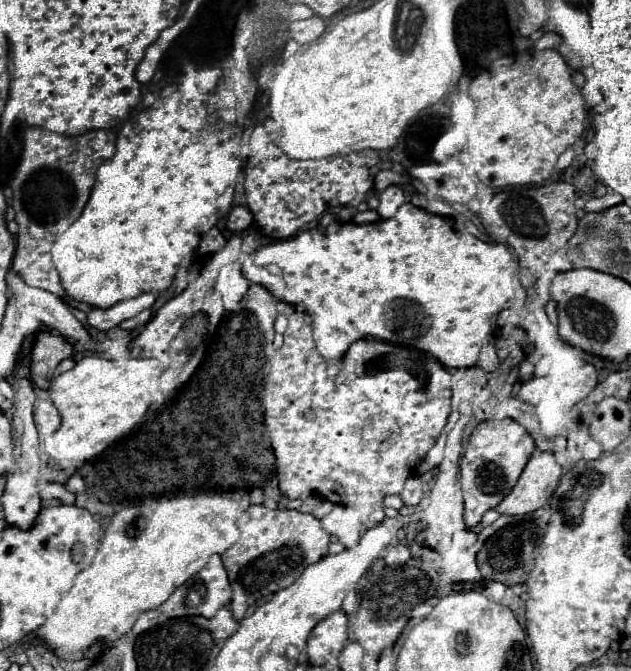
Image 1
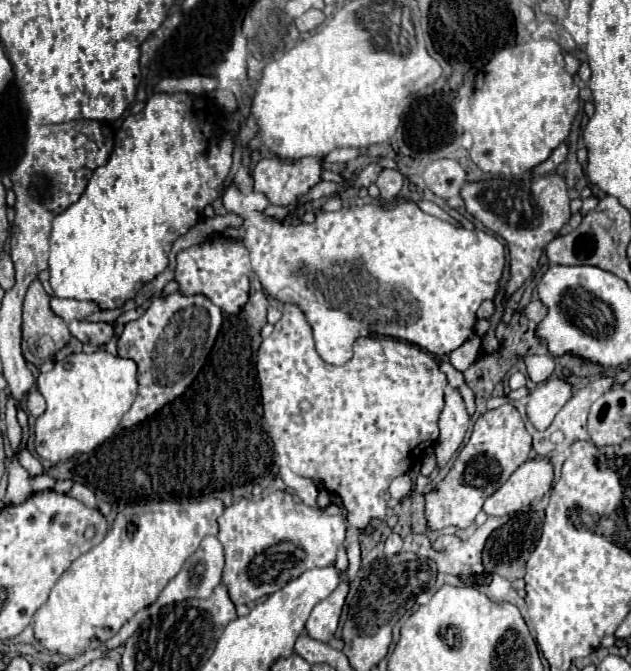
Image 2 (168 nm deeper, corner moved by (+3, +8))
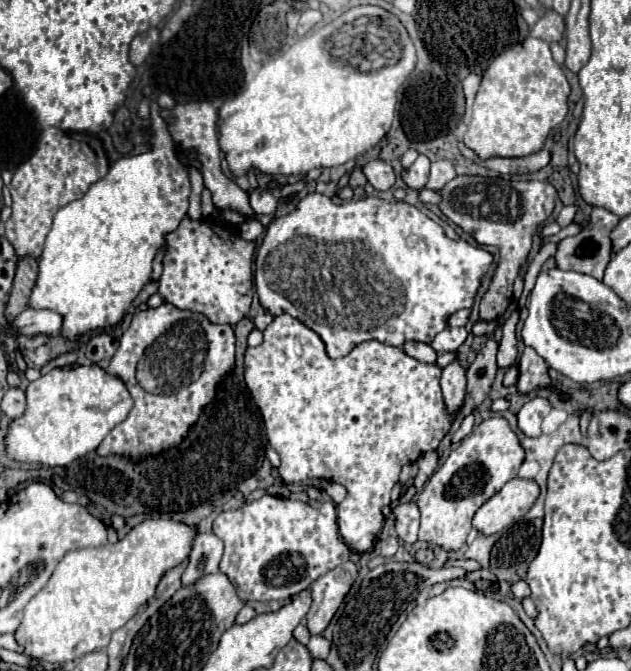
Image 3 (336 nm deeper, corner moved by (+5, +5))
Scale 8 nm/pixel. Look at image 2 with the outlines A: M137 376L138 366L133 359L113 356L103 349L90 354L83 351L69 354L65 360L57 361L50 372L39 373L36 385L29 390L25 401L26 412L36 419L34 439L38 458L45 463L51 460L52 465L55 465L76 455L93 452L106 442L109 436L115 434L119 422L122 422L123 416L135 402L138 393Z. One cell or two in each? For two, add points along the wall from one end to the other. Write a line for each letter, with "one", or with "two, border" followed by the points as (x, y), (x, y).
A: two, border (36, 385), (45, 403), (44, 411), (37, 419)

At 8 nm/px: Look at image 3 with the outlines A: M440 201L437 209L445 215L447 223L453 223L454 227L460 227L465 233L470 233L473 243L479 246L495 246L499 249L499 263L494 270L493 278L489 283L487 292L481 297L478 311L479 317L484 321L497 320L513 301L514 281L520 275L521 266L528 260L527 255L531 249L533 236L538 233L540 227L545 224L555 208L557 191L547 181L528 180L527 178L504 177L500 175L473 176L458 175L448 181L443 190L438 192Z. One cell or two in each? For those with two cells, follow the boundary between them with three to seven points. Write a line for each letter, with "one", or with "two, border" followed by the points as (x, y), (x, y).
A: one

